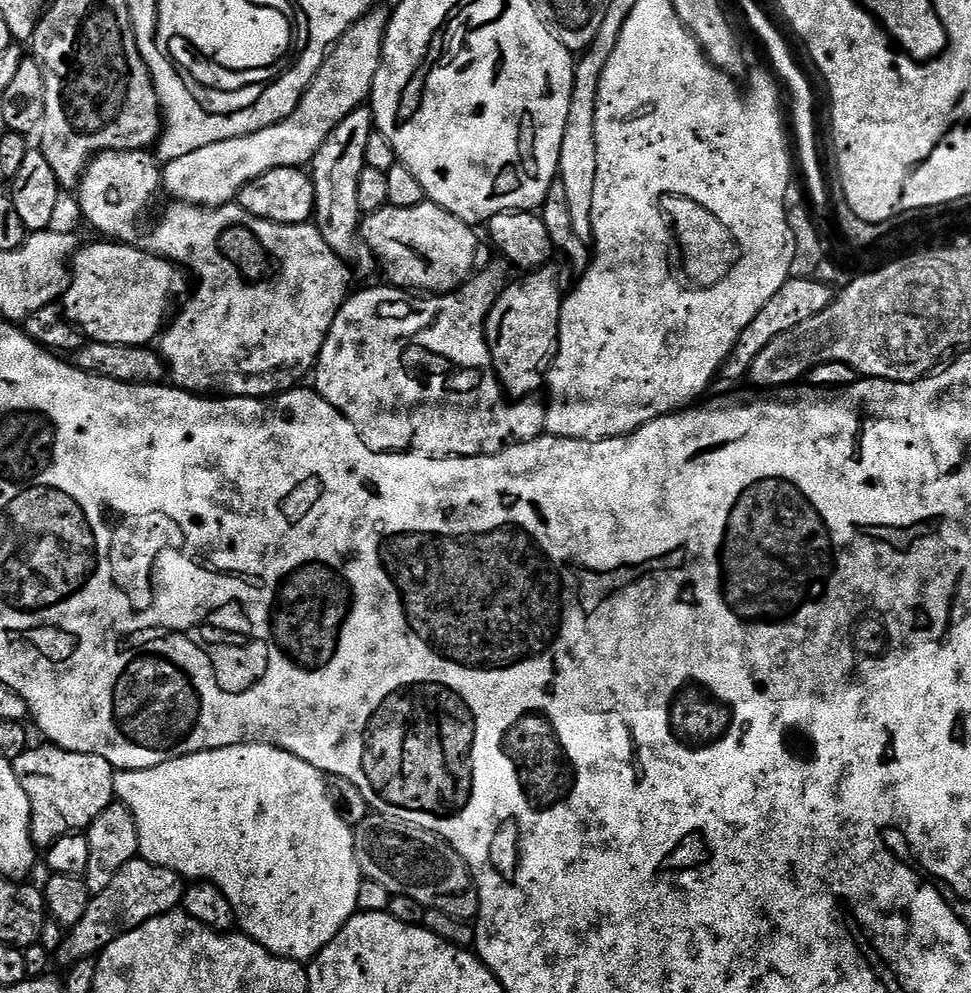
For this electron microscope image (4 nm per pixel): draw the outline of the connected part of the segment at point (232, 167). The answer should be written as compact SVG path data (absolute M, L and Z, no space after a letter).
M373 10L348 28L341 40L332 45L324 57L318 74L312 79L311 86L304 92L300 105L282 122L274 126L266 126L255 134L246 134L238 138L230 138L226 142L210 142L210 146L202 146L202 150L194 150L190 154L182 154L182 158L167 161L162 168L162 188L172 195L173 201L182 204L196 204L199 208L221 208L224 204L233 203L243 188L254 178L266 174L275 168L299 168L311 165L314 154L330 138L334 126L346 118L355 108L361 107L372 95L372 83L380 69L380 59L384 56L384 35L388 33L389 13Z

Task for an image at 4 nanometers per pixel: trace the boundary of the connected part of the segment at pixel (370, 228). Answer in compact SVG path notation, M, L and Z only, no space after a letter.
M425 202L418 206L410 206L409 208L393 208L391 206L383 206L377 212L372 212L363 217L360 225L360 237L364 239L364 244L371 250L373 256L376 258L376 263L388 275L387 283L394 288L403 288L413 294L443 294L445 292L455 292L469 276L473 275L476 264L476 251L480 248L480 240L476 237L477 229L471 224L467 224L465 220L460 220L454 214L450 214L446 210L442 210L442 206Z

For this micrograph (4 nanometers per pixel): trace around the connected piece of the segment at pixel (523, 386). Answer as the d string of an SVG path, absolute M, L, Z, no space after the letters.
M549 262L543 268L521 275L524 276L521 280L516 280L513 284L511 281L498 298L498 302L494 302L488 315L486 334L488 335L488 345L492 351L492 361L496 367L496 377L500 379L500 387L509 397L535 397L536 391L539 388L541 391L545 387L546 373L556 359L556 348L560 345L560 311L564 305L566 289L573 279L571 267L563 268L562 265L556 263Z

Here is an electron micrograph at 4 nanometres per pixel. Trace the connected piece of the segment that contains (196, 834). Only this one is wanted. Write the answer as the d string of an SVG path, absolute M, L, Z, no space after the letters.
M239 744L162 762L162 766L154 766L150 770L117 771L114 790L116 800L128 807L138 826L140 856L154 866L174 870L185 881L207 882L218 886L218 890L226 894L230 906L234 906L239 931L250 939L258 941L267 952L273 952L280 959L297 962L315 960L320 951L344 929L348 919L356 915L359 886L362 881L356 857L356 833L353 825L347 824L342 814L338 814L328 793L325 773L310 766L310 762L302 762L302 758L294 758L294 754L283 752L272 744Z

